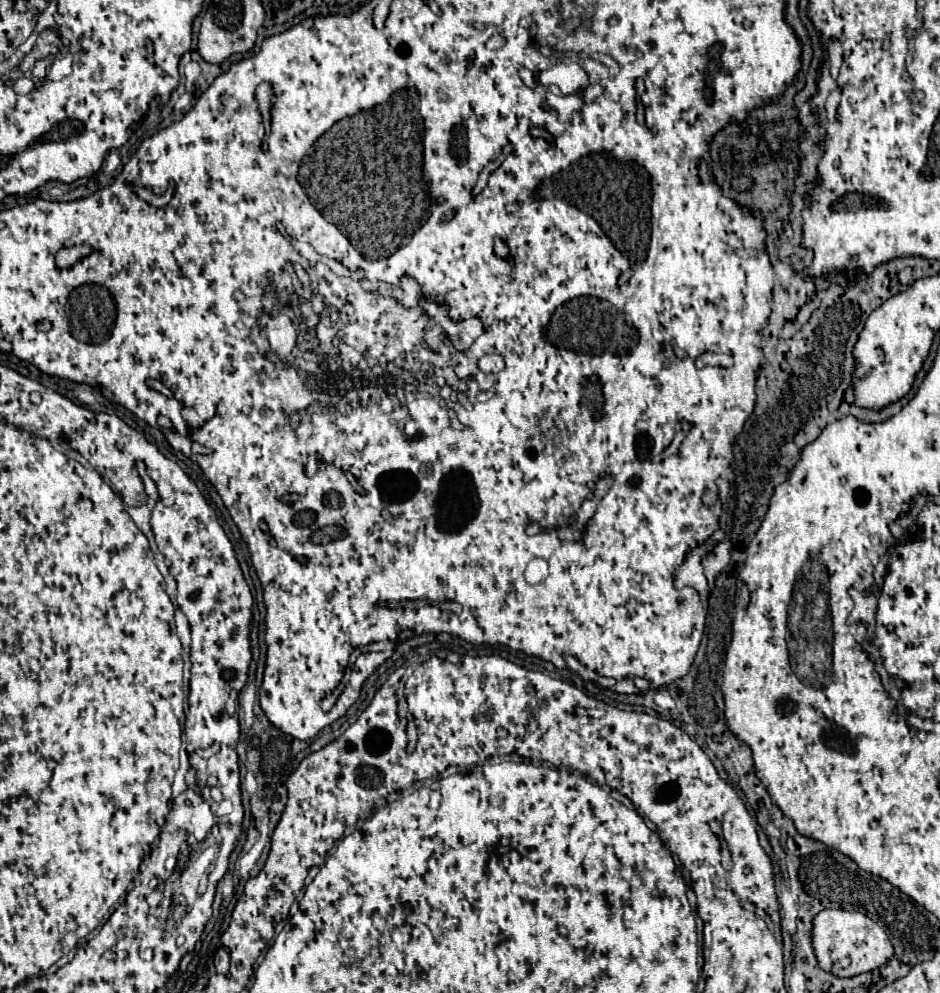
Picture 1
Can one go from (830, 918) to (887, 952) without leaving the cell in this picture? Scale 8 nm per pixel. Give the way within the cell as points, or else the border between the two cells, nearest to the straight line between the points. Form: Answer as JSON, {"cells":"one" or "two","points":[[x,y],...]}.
{"cells":"one","points":[[834,918],[852,949],[867,950]]}

